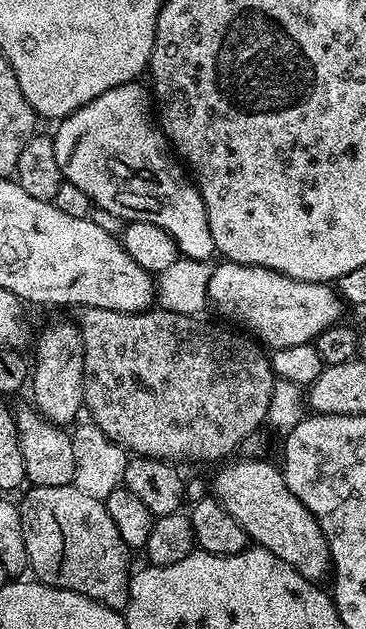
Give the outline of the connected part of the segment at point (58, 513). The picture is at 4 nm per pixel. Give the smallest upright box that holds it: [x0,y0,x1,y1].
[18,484,133,611]

